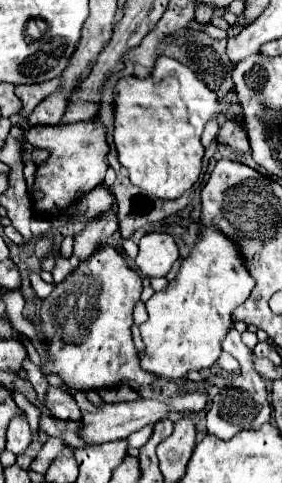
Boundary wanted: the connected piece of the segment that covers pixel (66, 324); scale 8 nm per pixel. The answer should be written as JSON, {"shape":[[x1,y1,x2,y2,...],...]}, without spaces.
{"shape":[[101,245,95,255,87,257,79,263,79,267,65,277,61,283,53,285,53,291,41,305,41,337,47,345,47,359,41,359,41,373,57,375,67,391,99,391,113,389,123,383,131,383,135,387,151,385,157,377,145,371,139,363,139,357,133,349,131,325,133,325,133,307,141,295,141,275,113,245]]}

